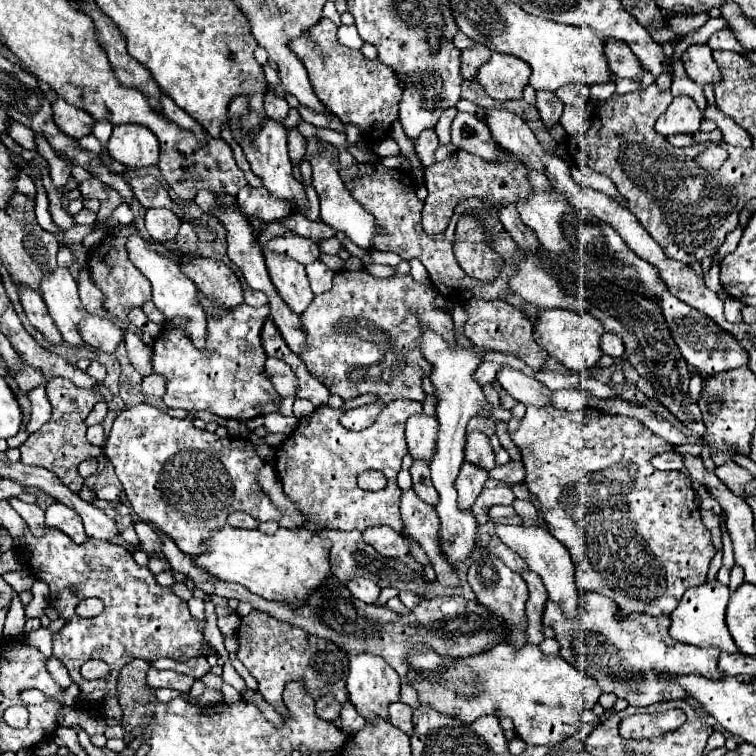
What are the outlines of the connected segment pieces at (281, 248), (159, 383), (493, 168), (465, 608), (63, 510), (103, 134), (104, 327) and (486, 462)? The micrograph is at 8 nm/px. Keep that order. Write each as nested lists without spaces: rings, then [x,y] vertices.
[[[297,233],[275,237],[273,239],[273,251],[285,253],[303,265],[307,265],[311,259],[319,259],[319,255],[321,255],[317,243],[313,243],[307,237],[299,237]]]
[[[151,373],[143,379],[143,385],[141,385],[143,393],[147,395],[153,395],[153,397],[163,397],[165,395],[165,389],[167,389],[167,381],[163,379],[163,375],[159,373]]]
[[[457,149],[441,163],[425,167],[423,173],[425,187],[429,191],[423,207],[423,229],[429,235],[443,233],[449,225],[449,219],[453,217],[455,207],[467,197],[481,197],[489,205],[509,205],[519,201],[519,197],[523,197],[523,193],[527,193],[527,189],[531,187],[527,181],[527,169],[519,169],[519,165],[511,165],[511,161],[503,161],[503,165],[479,161],[479,157],[463,149]]]
[[[161,537],[163,541],[163,553],[171,567],[175,571],[185,574],[189,579],[193,579],[197,589],[203,589],[207,595],[215,593],[221,597],[239,599],[251,603],[253,609],[267,613],[279,621],[291,623],[301,627],[303,631],[329,639],[335,645],[339,645],[345,651],[351,653],[379,653],[385,657],[385,661],[403,677],[407,673],[407,661],[405,661],[405,649],[407,645],[423,645],[433,647],[437,653],[451,653],[455,657],[471,657],[477,653],[483,653],[491,649],[495,643],[503,643],[503,635],[507,633],[507,625],[503,623],[501,617],[493,615],[489,609],[475,601],[467,601],[465,597],[453,595],[453,597],[433,597],[433,599],[423,599],[421,605],[417,605],[411,615],[407,615],[401,623],[401,617],[393,613],[387,607],[377,607],[377,605],[367,605],[353,595],[349,595],[347,585],[339,583],[335,577],[327,577],[325,583],[315,589],[303,605],[293,605],[293,603],[283,603],[283,601],[267,601],[259,595],[253,595],[251,591],[243,589],[241,585],[227,585],[221,581],[215,581],[213,577],[207,577],[203,569],[197,567],[189,555],[185,555],[169,537]]]
[[[51,503],[47,509],[45,509],[45,525],[49,527],[55,527],[55,529],[61,529],[65,535],[69,535],[75,543],[83,543],[87,541],[87,535],[83,531],[83,523],[81,523],[81,517],[65,507],[63,503]]]
[[[101,119],[101,121],[95,121],[95,125],[93,125],[93,129],[91,129],[91,135],[95,135],[95,137],[101,141],[101,145],[105,147],[107,141],[109,141],[111,129],[113,129],[113,125],[111,125],[107,119]]]
[[[87,313],[79,323],[79,335],[87,345],[101,349],[105,353],[113,353],[117,345],[123,341],[123,329],[119,329],[109,319],[93,313]]]
[[[481,431],[467,433],[467,445],[465,445],[465,461],[483,465],[483,469],[495,467],[495,455],[489,447],[489,437]]]

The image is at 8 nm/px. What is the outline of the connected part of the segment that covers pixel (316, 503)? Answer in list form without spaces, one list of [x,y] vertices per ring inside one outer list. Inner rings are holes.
[[[365,395],[345,401],[339,409],[321,405],[311,415],[303,417],[297,429],[275,449],[275,469],[281,477],[285,495],[295,503],[307,521],[341,531],[365,531],[373,525],[389,525],[397,533],[405,535],[405,527],[399,515],[401,489],[397,485],[397,471],[401,469],[403,455],[407,453],[405,421],[411,413],[421,413],[423,407],[411,399],[397,399],[381,409],[377,421],[371,427],[363,431],[345,429],[339,423],[343,411],[363,403]],[[365,469],[381,471],[387,477],[387,487],[375,493],[361,491],[357,487],[357,475]]]

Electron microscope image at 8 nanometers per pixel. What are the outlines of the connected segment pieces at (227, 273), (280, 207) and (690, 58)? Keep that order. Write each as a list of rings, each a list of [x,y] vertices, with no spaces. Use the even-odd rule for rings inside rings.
[[[191,257],[181,261],[181,271],[197,285],[207,297],[215,297],[221,307],[235,307],[243,303],[243,289],[237,275],[219,259]]]
[[[245,185],[237,193],[237,203],[239,203],[239,211],[247,219],[255,217],[263,223],[269,223],[273,219],[283,219],[283,217],[293,213],[293,207],[289,201],[273,197],[265,187]]]
[[[691,45],[683,57],[681,57],[687,75],[697,83],[697,85],[705,85],[705,83],[715,83],[721,79],[721,73],[717,69],[717,63],[711,55],[709,45]]]

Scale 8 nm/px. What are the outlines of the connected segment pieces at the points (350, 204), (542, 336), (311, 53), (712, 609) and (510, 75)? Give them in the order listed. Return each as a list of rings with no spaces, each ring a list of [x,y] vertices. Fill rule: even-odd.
[[[303,123],[299,127],[299,131],[305,135],[309,147],[307,147],[307,153],[305,153],[305,159],[311,161],[311,167],[313,167],[313,187],[319,195],[319,201],[321,201],[321,219],[323,223],[327,223],[329,227],[333,227],[335,231],[343,231],[357,247],[361,249],[373,249],[373,239],[377,237],[377,219],[363,209],[361,203],[357,203],[351,193],[347,191],[347,187],[343,185],[341,177],[339,177],[339,161],[338,150],[333,147],[331,143],[321,141],[317,137],[317,129],[309,123]]]
[[[543,309],[539,311],[539,317],[533,325],[533,337],[543,349],[555,357],[559,363],[563,363],[571,371],[585,371],[603,357],[601,351],[601,335],[603,335],[603,323],[595,319],[593,315],[583,315],[567,309]]]
[[[323,17],[315,27],[315,37],[305,33],[301,37],[289,39],[291,51],[301,59],[305,65],[311,85],[319,97],[319,101],[341,119],[341,123],[355,123],[367,141],[381,141],[385,139],[391,129],[391,123],[397,119],[399,101],[401,101],[401,87],[391,71],[381,61],[369,61],[363,57],[361,51],[347,49],[337,41],[337,25]]]
[[[705,581],[703,585],[695,585],[687,589],[679,607],[669,615],[671,619],[669,635],[685,645],[717,647],[719,651],[725,651],[729,655],[741,655],[735,641],[731,641],[731,633],[727,633],[727,625],[725,625],[727,601],[729,601],[729,587],[719,581]]]
[[[491,53],[491,59],[479,69],[477,81],[483,85],[489,97],[507,101],[521,97],[529,75],[531,67],[523,59],[509,57],[505,53]]]

